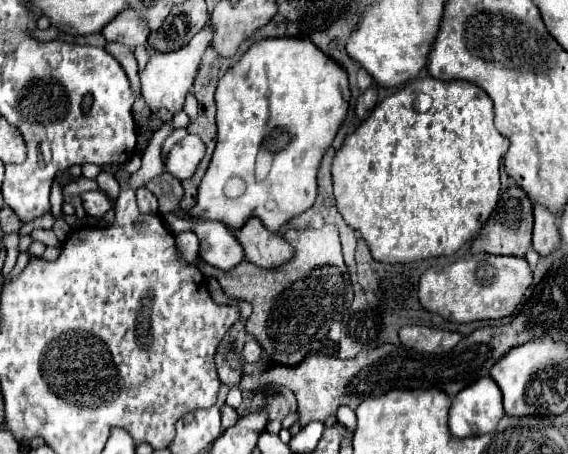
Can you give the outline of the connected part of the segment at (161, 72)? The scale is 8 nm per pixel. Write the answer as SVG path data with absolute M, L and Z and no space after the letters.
M211 19L205 23L205 27L189 41L189 45L181 47L179 51L173 53L155 53L145 71L141 73L141 95L145 97L147 105L151 107L151 111L157 111L157 107L165 107L171 113L177 113L183 109L183 101L185 95L191 91L195 75L197 75L197 67L201 63L201 57L205 53L205 49L209 47L213 39L213 23Z

